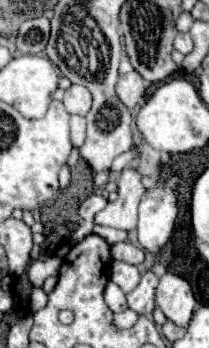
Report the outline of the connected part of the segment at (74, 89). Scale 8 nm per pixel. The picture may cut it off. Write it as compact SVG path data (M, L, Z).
M70 86L66 92L64 92L64 108L66 112L70 114L78 114L78 116L86 116L90 106L92 106L92 96L90 92L84 88L84 86Z

